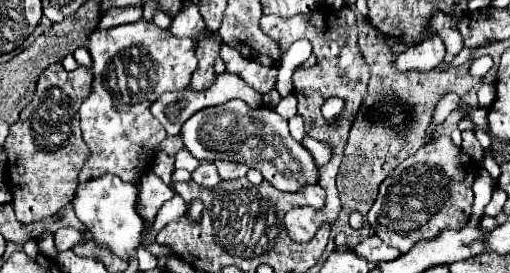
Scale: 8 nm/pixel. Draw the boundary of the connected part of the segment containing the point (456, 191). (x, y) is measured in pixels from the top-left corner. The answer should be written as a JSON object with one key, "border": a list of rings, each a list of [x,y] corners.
{"border":[[[439,135],[413,157],[407,157],[393,175],[381,183],[379,195],[367,213],[367,221],[377,237],[397,247],[401,253],[407,253],[411,245],[421,239],[433,239],[443,229],[461,227],[471,213],[471,185],[475,175],[477,163],[473,169],[473,159],[455,147],[447,135]]]}

